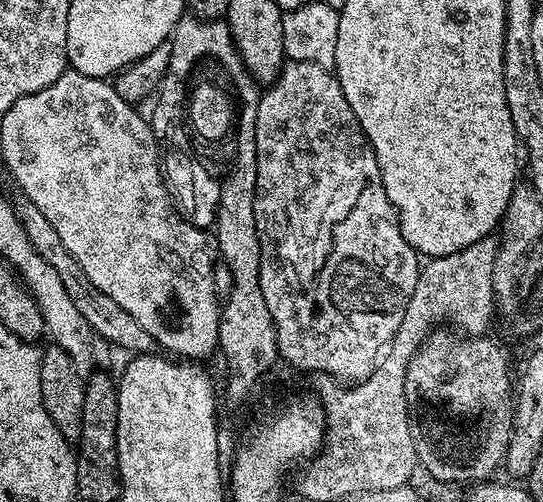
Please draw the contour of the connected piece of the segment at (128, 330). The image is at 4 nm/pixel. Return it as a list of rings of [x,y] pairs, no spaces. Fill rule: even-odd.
[[[25,203],[24,206],[22,221],[26,236],[41,257],[49,262],[55,272],[58,272],[58,277],[62,280],[65,291],[68,293],[71,309],[76,309],[80,313],[77,315],[87,322],[93,333],[101,339],[104,337],[106,341],[113,342],[114,345],[121,346],[124,350],[133,350],[131,353],[136,356],[153,353],[157,349],[158,343],[150,336],[150,332],[146,332],[146,328],[142,328],[142,324],[138,324],[138,320],[134,320],[134,316],[130,316],[130,312],[126,312],[126,308],[118,308],[118,304],[114,304],[114,300],[110,300],[110,296],[106,296],[106,292],[98,292],[98,288],[94,288],[94,284],[90,284],[90,280],[82,272],[82,268],[74,260],[74,256],[70,256],[70,252],[66,252],[64,245],[58,241],[50,220],[46,220],[46,216],[42,216],[42,212],[38,212],[38,208],[32,203]]]

